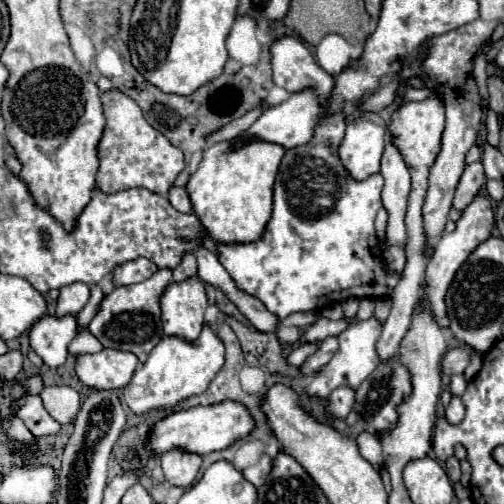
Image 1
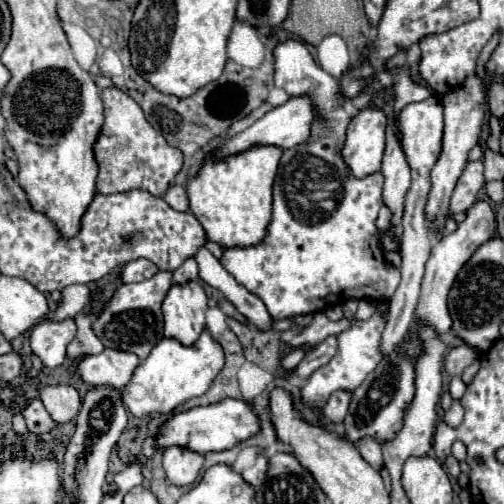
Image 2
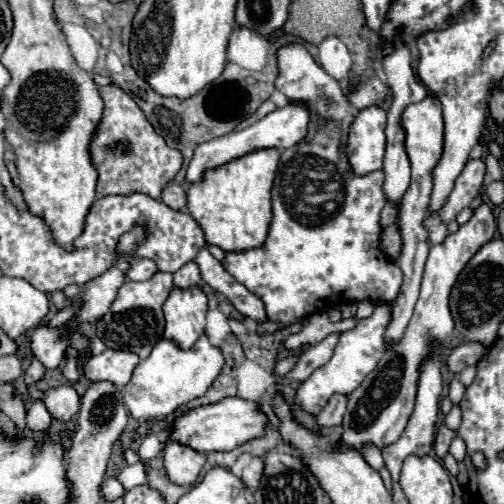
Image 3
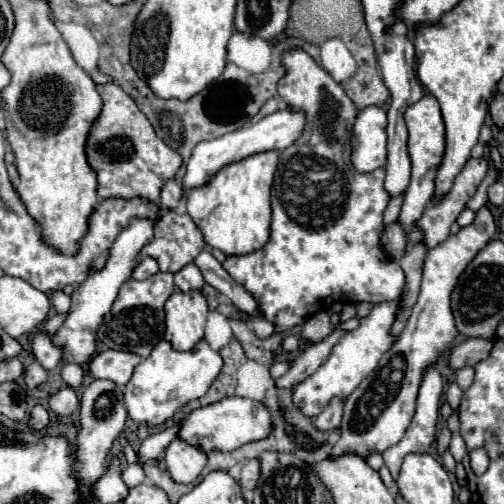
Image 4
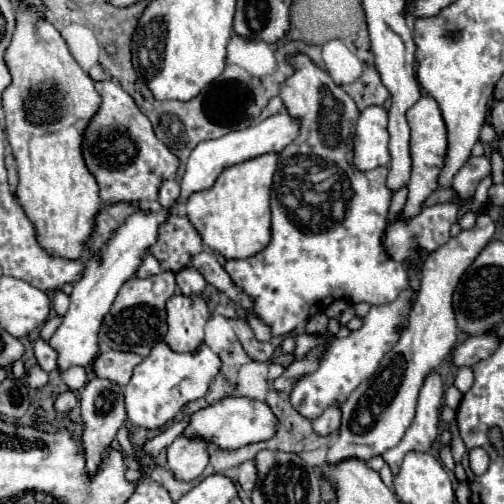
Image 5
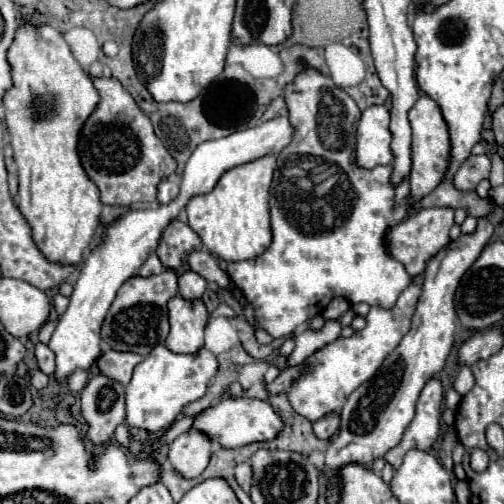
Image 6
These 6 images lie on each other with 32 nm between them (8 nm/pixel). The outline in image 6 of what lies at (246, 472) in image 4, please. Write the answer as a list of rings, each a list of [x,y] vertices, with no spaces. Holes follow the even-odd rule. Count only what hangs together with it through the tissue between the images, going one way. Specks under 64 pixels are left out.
[[[244,462],[244,464],[236,464],[234,466],[234,476],[236,476],[236,482],[240,484],[240,488],[244,492],[250,492],[250,484],[252,484],[252,470],[250,466]]]

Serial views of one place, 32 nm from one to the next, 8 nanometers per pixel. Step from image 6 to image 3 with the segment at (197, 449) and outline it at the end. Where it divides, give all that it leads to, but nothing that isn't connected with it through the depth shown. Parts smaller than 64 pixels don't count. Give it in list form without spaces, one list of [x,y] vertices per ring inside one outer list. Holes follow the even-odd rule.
[[[170,442],[164,448],[164,468],[168,478],[174,484],[192,484],[196,482],[202,466],[206,462],[206,454],[196,452],[194,448],[180,444],[180,442]]]

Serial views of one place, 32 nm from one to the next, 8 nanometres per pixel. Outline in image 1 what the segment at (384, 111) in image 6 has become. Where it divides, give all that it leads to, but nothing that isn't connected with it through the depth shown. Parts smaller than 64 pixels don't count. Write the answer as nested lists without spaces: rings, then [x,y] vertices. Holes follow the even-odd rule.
[[[362,112],[348,122],[344,142],[338,148],[340,160],[356,180],[380,172],[380,158],[386,144],[386,122],[376,112]]]

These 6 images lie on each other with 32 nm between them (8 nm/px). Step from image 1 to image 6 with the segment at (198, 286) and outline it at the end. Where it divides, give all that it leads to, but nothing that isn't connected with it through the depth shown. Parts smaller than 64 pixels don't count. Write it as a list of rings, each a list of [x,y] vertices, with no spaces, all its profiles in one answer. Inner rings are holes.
[[[180,296],[168,302],[170,334],[166,348],[182,354],[196,354],[204,346],[204,326],[208,310],[202,300],[184,300]]]

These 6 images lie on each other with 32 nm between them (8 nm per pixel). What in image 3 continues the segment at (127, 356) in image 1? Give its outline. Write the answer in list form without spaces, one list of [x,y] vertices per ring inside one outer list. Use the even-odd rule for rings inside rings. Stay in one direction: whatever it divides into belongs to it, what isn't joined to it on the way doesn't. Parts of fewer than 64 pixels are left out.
[[[104,350],[98,356],[88,356],[84,360],[84,376],[90,382],[108,380],[116,386],[126,386],[140,358],[134,352],[124,350]]]

